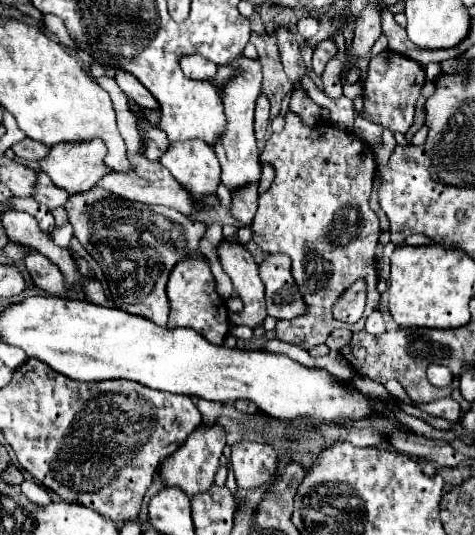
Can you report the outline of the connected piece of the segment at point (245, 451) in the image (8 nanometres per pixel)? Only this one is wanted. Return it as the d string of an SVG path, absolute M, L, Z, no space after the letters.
M246 440L235 443L231 448L231 463L237 487L253 489L273 479L279 461L277 449Z

